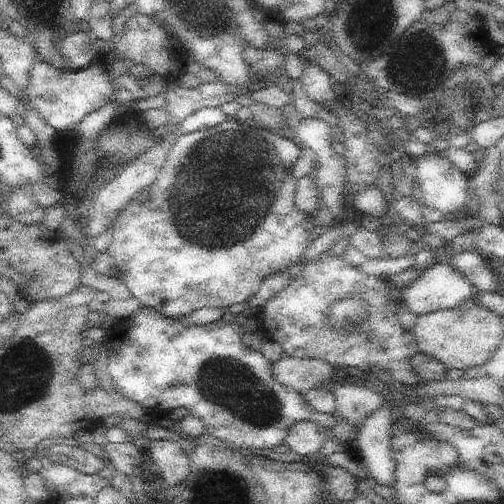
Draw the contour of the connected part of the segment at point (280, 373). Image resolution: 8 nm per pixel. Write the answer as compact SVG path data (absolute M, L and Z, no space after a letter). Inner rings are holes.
M284 356L272 362L273 375L279 383L296 389L300 394L331 381L336 367L320 359Z

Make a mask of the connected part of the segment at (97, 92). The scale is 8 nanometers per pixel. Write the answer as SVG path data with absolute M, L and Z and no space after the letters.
M37 59L30 71L30 80L25 94L17 92L57 132L76 130L77 126L91 112L100 110L113 96L114 86L106 69L94 62L82 70L58 68L44 60Z

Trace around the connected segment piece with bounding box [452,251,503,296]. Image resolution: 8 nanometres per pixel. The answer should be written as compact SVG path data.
M460 251L453 256L453 267L458 269L474 286L474 295L481 292L503 292L500 276L492 272L487 257L477 251Z

